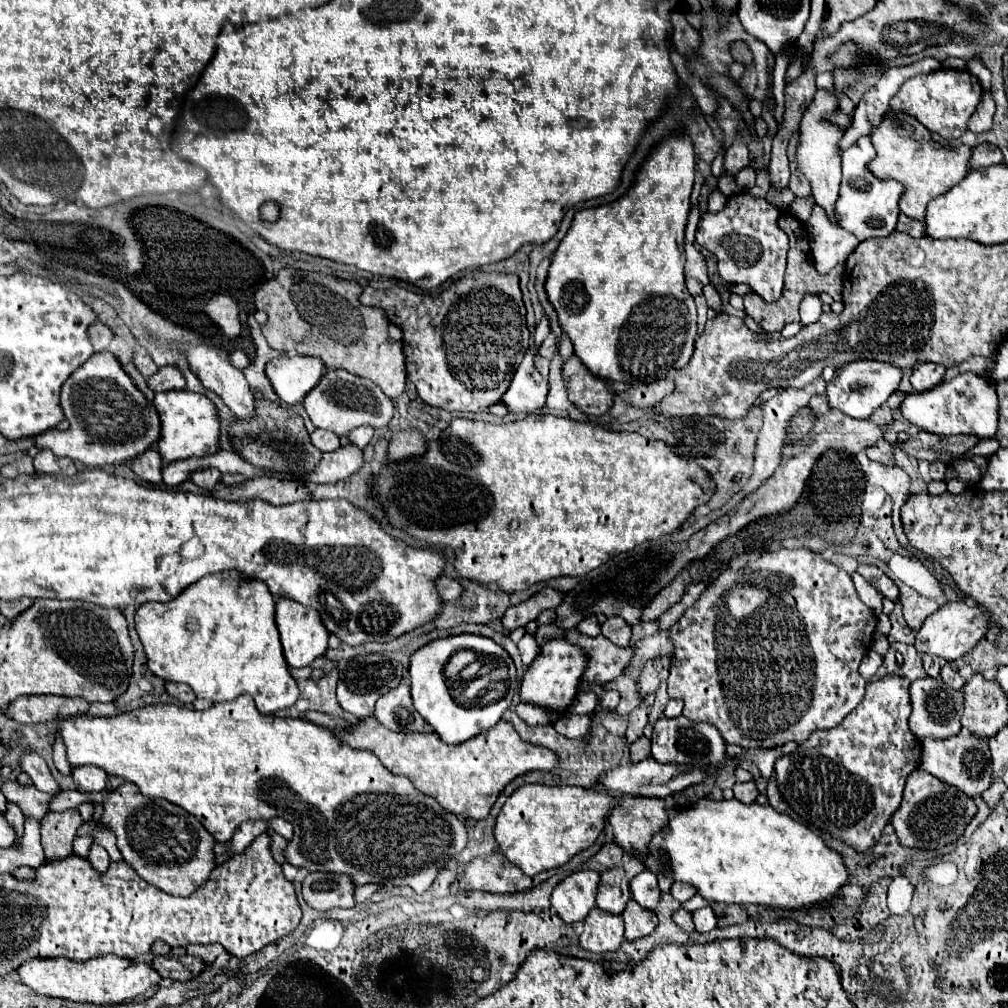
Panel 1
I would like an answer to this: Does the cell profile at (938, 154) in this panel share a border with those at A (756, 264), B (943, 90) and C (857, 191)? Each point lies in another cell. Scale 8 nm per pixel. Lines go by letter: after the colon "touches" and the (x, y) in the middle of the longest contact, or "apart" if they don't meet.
A: apart
B: touches (912, 116)
C: touches (880, 178)

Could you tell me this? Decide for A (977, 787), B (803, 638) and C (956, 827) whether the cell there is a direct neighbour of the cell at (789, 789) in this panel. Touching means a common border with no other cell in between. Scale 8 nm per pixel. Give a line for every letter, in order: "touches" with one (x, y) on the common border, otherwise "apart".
A: touches (920, 753)
B: touches (843, 718)
C: touches (902, 793)

